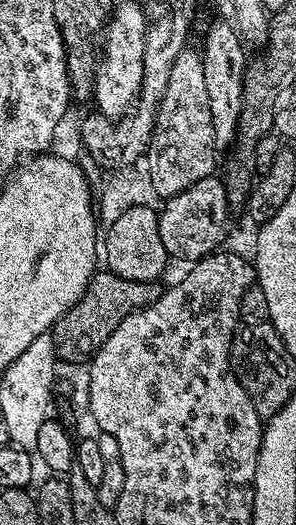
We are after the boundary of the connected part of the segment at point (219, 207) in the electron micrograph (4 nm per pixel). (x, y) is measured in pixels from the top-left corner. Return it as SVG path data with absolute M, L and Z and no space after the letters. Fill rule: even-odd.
M212 176L197 180L197 184L185 188L185 192L177 192L177 196L162 203L159 210L161 242L172 259L188 258L188 263L194 264L206 254L215 253L226 243L229 233L227 197L229 191L224 179Z

